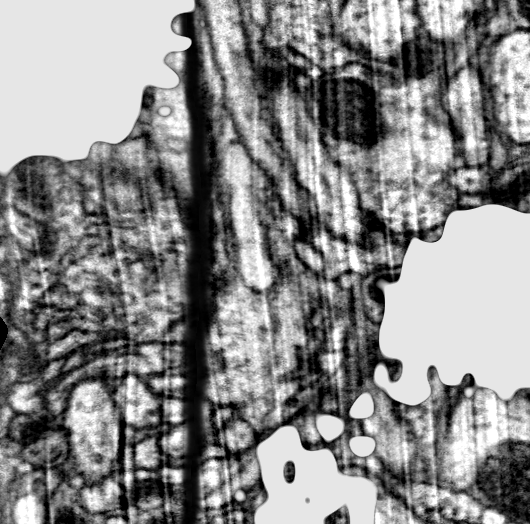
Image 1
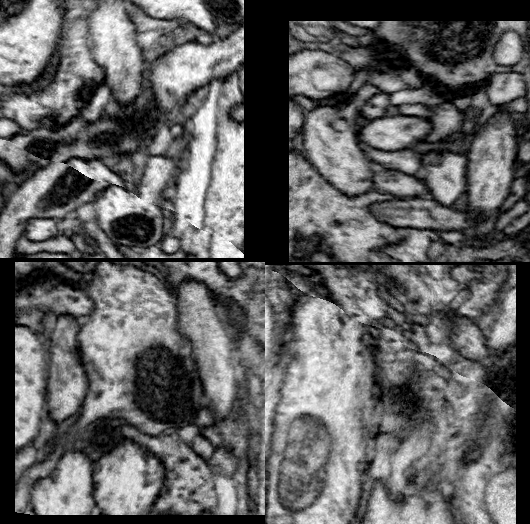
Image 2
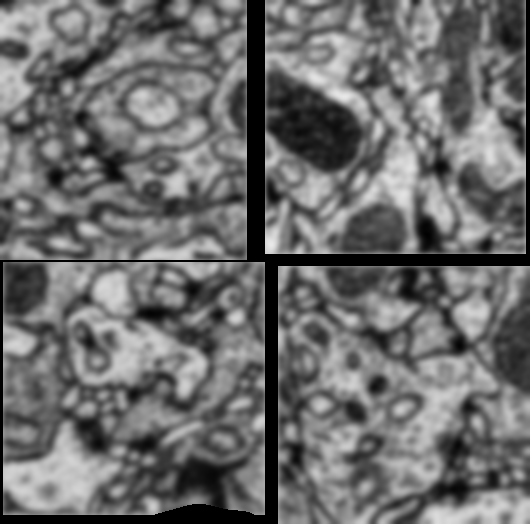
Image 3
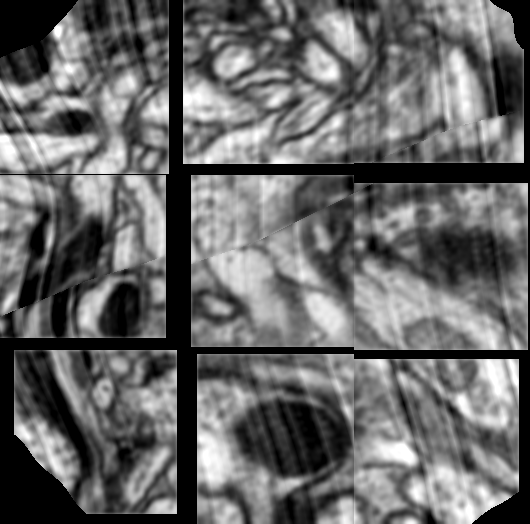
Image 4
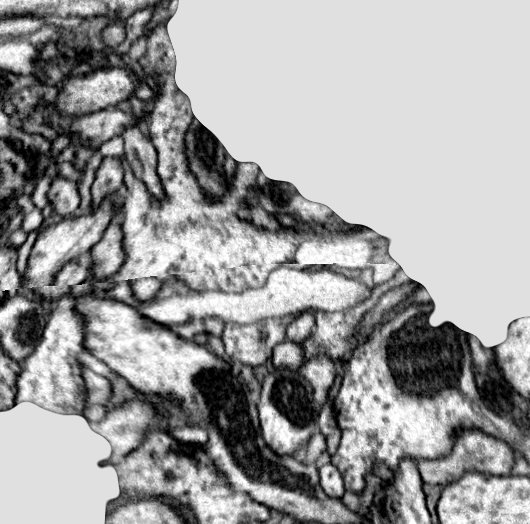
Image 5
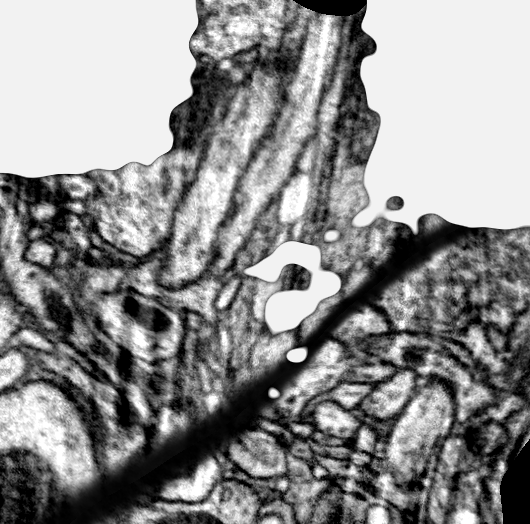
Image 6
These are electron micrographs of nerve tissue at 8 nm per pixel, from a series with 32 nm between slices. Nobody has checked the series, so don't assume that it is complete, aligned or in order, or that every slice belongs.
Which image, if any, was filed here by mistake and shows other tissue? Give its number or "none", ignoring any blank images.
3

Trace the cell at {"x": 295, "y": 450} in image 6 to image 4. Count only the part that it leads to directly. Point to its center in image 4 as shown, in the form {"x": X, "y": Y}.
{"x": 188, "y": 96}

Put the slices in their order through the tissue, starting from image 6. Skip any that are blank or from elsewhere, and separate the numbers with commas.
6, 1, 2, 4, 5

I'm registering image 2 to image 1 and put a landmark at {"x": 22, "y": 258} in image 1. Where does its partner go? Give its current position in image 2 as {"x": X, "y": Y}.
{"x": 487, "y": 323}

